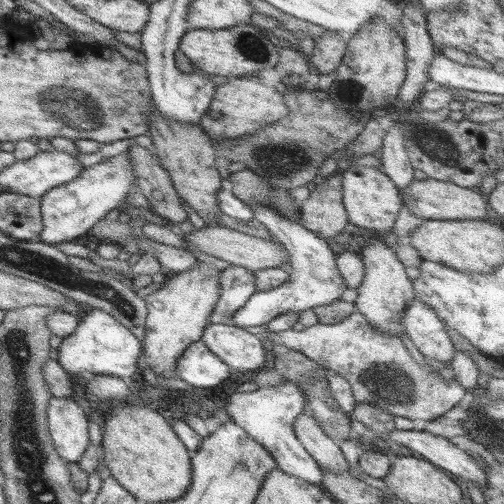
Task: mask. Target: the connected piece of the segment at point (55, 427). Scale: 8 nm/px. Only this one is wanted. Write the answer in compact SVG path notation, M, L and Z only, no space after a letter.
M52 397L46 420L56 452L69 463L77 463L90 444L88 418L82 407L71 398Z

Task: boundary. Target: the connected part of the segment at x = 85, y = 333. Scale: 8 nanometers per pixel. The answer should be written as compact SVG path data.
M91 308L86 315L80 315L80 322L74 332L63 338L58 354L58 362L71 378L77 374L86 377L107 374L128 380L138 374L138 358L143 354L143 343L111 314Z

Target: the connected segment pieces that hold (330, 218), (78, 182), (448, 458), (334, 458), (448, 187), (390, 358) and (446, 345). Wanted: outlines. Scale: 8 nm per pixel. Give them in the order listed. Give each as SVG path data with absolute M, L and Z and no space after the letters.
M340 172L317 181L316 188L311 190L310 198L306 198L298 206L300 210L298 223L327 240L336 236L349 224L342 194Z
M128 150L106 162L83 168L78 179L51 188L40 198L43 229L38 240L55 246L61 242L84 240L89 230L110 211L122 207L132 192L136 192L136 187Z
M394 430L386 436L400 446L410 448L418 454L418 458L427 460L435 467L451 472L467 482L475 482L477 486L485 488L487 474L485 466L476 464L476 458L468 452L468 448L455 445L449 439L428 434L428 432L414 430Z
M301 414L294 422L293 428L306 452L310 453L321 468L336 474L349 470L349 462L340 447L322 431L315 418Z
M413 180L401 193L401 199L412 215L422 220L488 220L488 202L479 189L461 188L440 180Z
M358 311L338 323L316 323L302 331L296 331L292 328L282 332L267 332L266 336L275 345L283 344L288 348L297 350L305 354L310 360L317 362L322 368L326 368L326 370L345 378L352 387L353 397L356 399L357 404L373 404L378 408L383 408L395 417L432 421L442 417L445 412L454 408L467 392L457 380L444 381L438 372L430 372L426 367L416 363L400 337L376 330L366 320L366 317Z
M417 298L407 307L402 324L406 336L428 360L449 364L454 358L455 346L445 324L433 310Z

